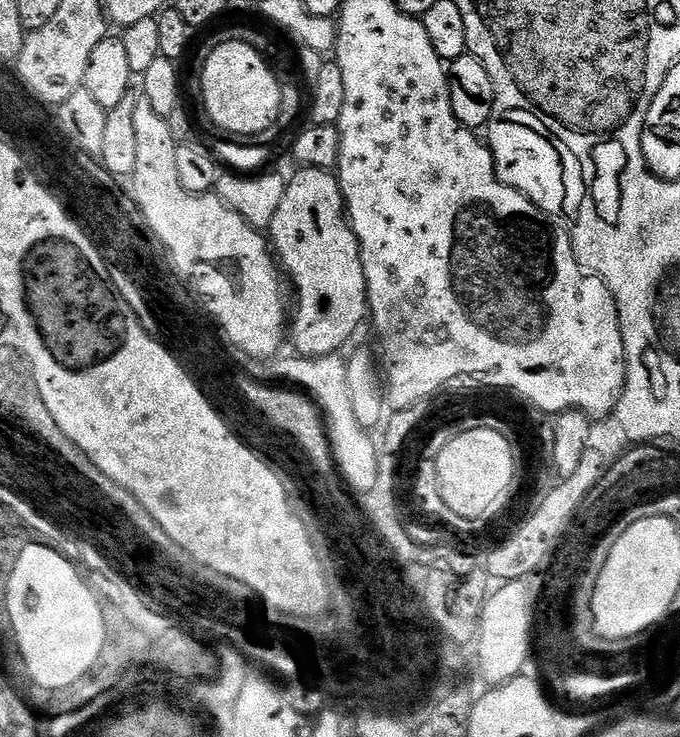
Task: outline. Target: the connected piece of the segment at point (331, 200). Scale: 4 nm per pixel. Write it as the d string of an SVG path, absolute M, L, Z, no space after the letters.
M301 167L290 179L285 183L284 193L282 194L282 202L278 205L278 210L274 210L274 218L268 224L266 229L267 239L270 241L271 251L274 253L275 259L278 261L279 267L285 273L292 275L292 284L296 287L296 300L300 305L296 308L296 317L291 317L290 320L290 344L294 347L295 355L307 356L331 356L339 353L340 347L351 338L356 332L356 327L366 318L367 307L367 292L365 290L364 271L360 262L360 247L356 242L356 235L352 232L352 227L349 226L346 213L344 211L344 195L340 192L340 181L329 169L315 167Z

